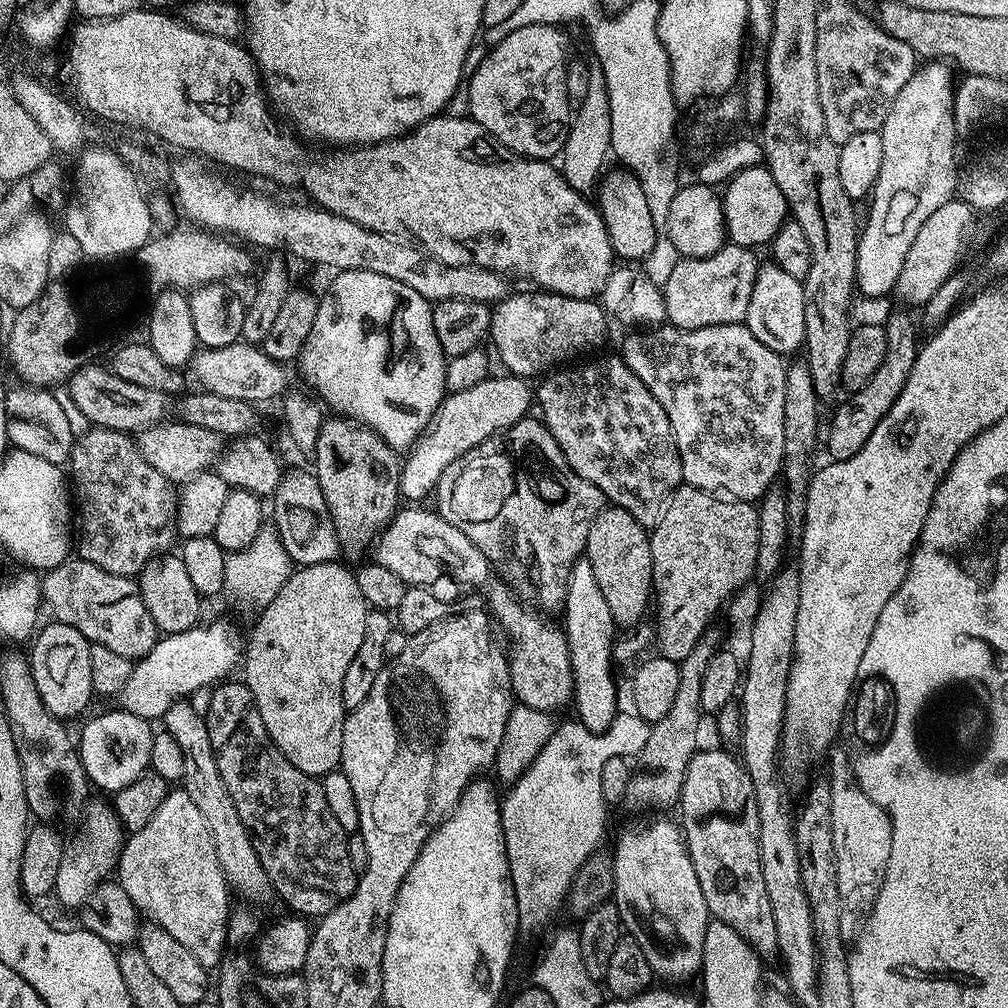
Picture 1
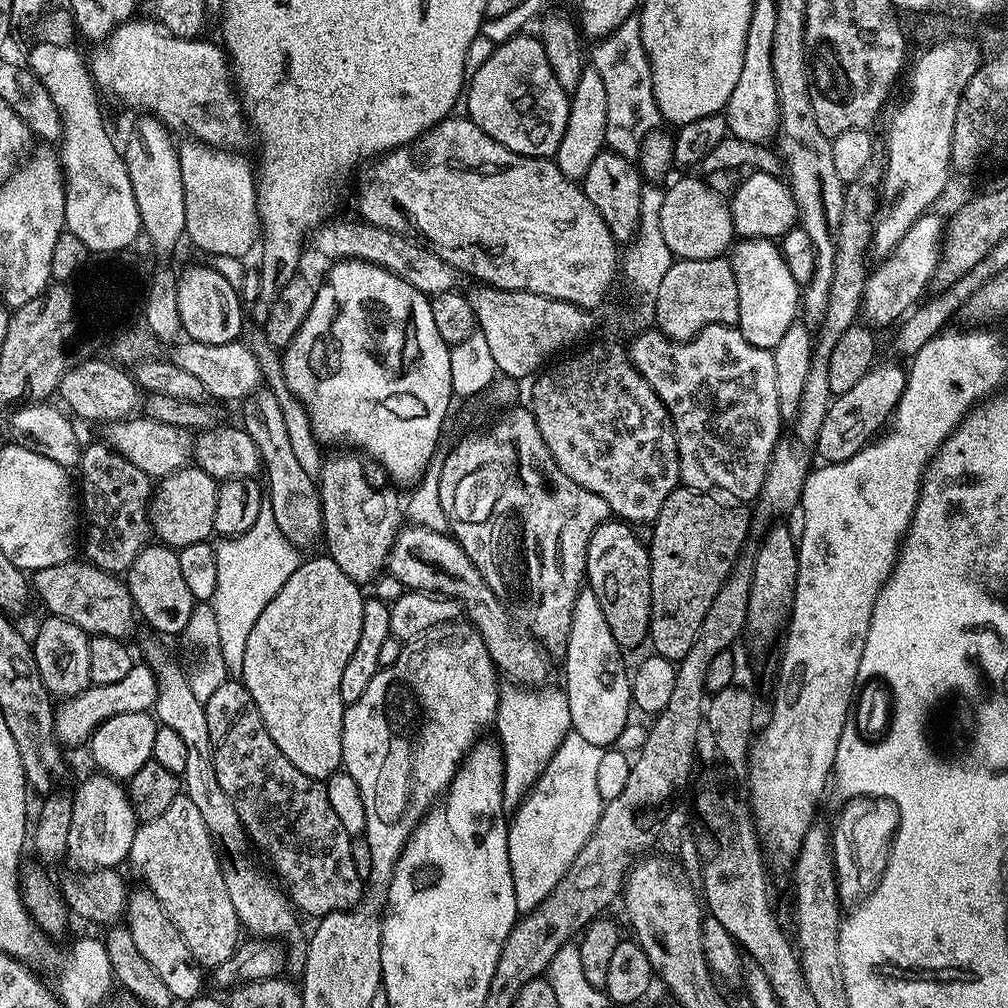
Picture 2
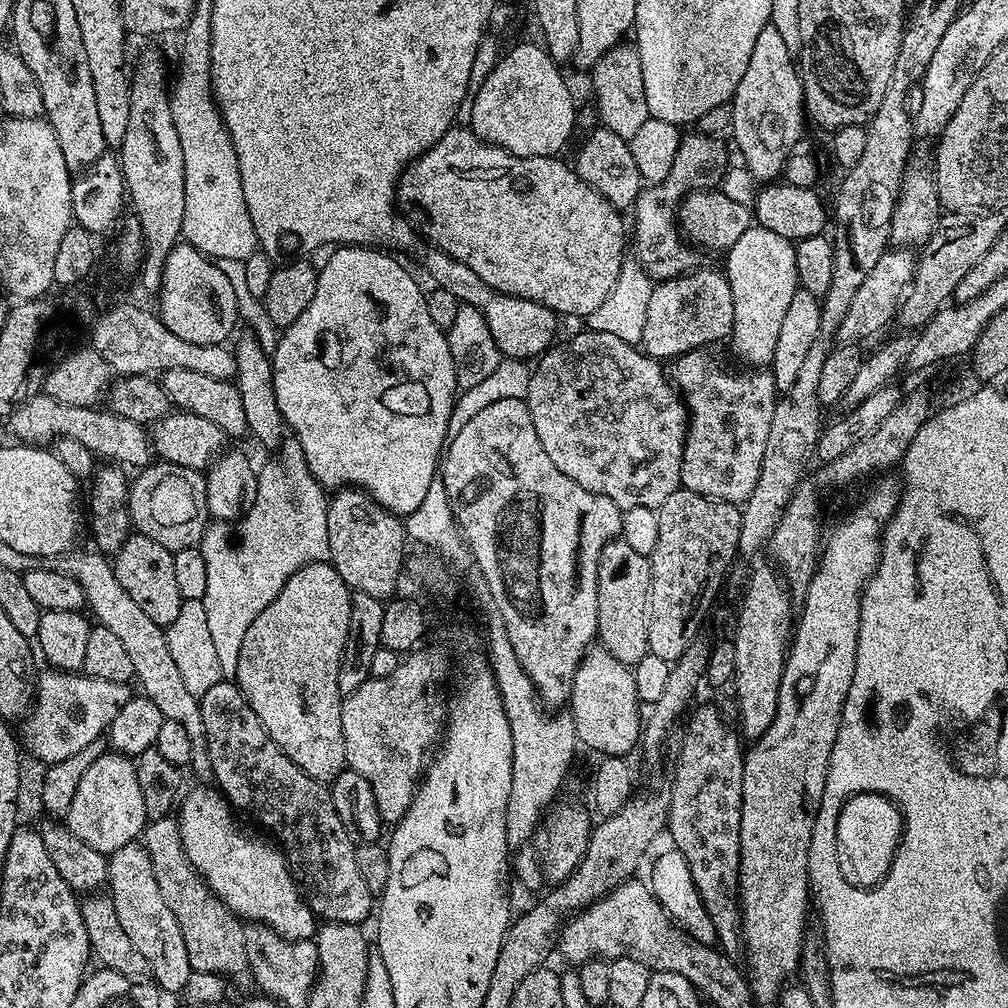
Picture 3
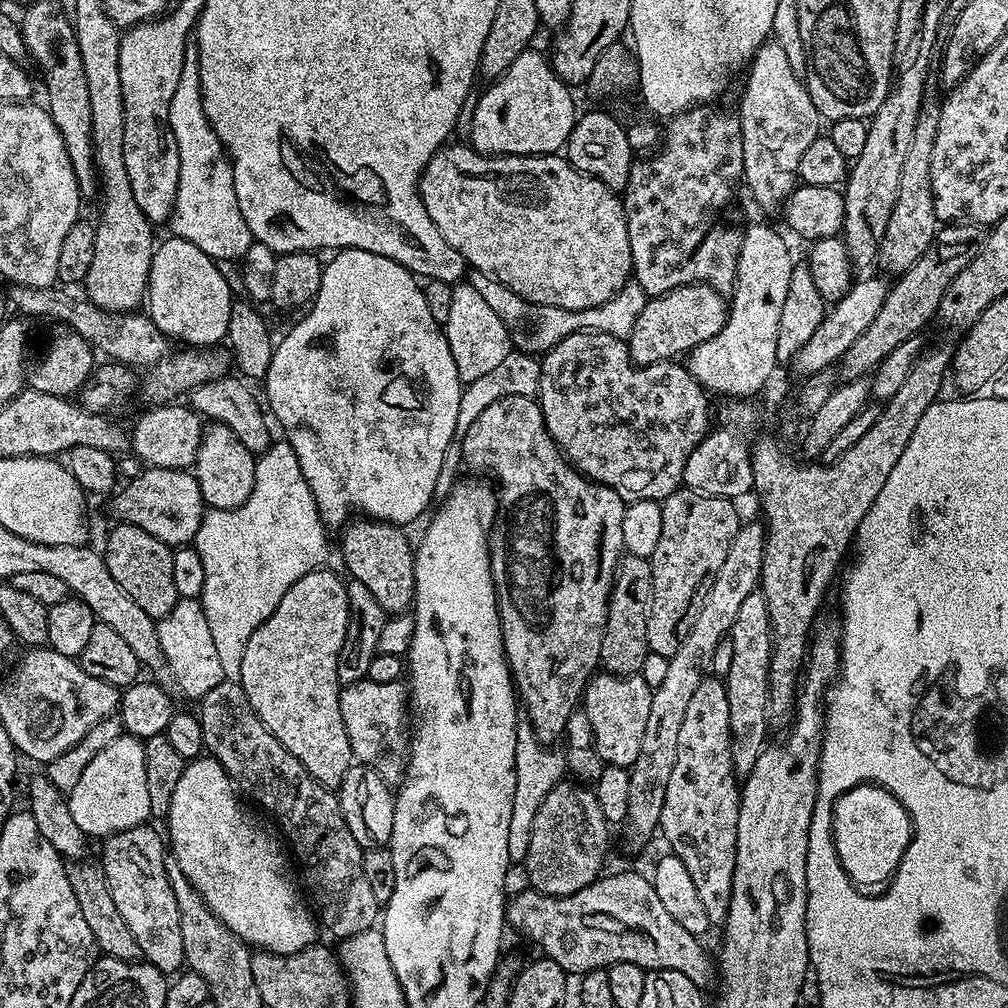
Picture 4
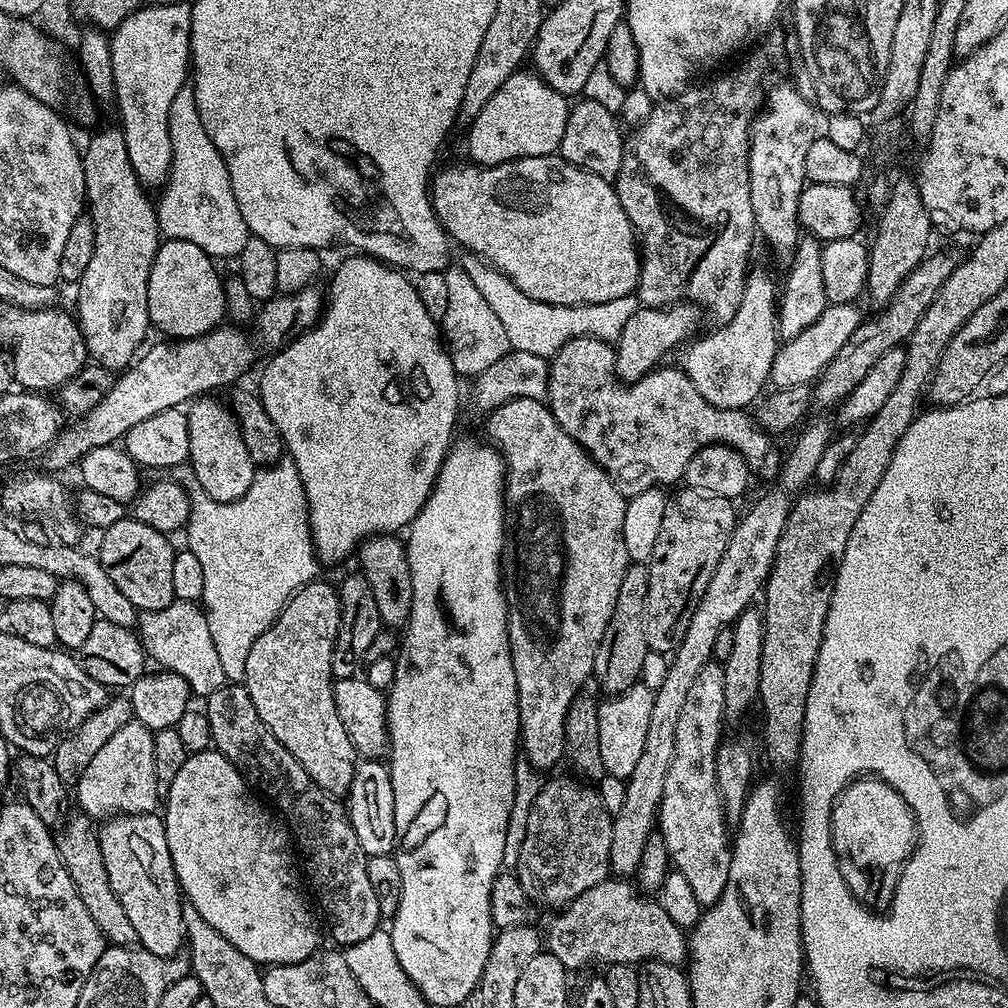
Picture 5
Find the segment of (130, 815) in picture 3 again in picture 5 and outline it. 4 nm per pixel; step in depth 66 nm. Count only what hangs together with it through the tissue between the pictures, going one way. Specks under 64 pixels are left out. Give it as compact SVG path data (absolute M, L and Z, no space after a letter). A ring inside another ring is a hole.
M135 722L115 731L74 784L74 800L80 803L79 811L93 818L155 813L162 791L155 774L154 742L152 729Z

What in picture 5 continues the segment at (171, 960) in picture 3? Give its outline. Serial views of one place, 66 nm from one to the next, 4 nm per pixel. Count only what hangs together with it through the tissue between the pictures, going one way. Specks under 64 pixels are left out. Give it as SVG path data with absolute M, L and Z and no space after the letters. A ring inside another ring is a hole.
M151 812L110 816L99 825L98 831L102 862L106 862L110 887L114 894L118 894L118 902L122 902L126 918L130 918L134 925L139 947L159 956L171 958L177 955L186 944L186 904L174 874L163 819Z

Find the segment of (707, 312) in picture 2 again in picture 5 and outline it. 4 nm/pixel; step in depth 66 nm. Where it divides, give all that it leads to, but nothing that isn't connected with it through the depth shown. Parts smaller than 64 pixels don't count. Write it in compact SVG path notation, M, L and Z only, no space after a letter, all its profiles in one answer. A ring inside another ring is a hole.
M691 303L669 304L662 308L637 307L636 313L626 321L622 334L614 342L616 350L616 374L621 381L640 380L647 372L661 363L660 360L675 344L687 336L695 337L697 309Z

